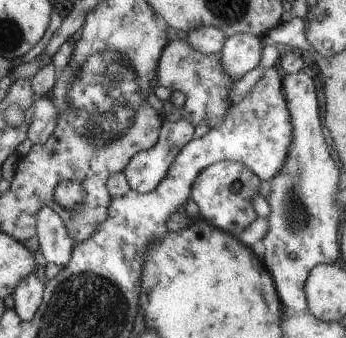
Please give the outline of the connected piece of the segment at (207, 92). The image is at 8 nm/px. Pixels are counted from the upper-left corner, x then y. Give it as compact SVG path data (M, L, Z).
M173 39L168 41L160 56L158 57L157 67L155 68L157 85L164 86L171 91L183 92L185 97L184 112L188 114L179 115L182 119L186 119L193 127L200 124L202 120L206 120L210 127L218 126L225 114L231 107L233 99L228 102L228 92L234 86L234 80L222 68L221 60L218 53L202 54L192 48L185 39Z

